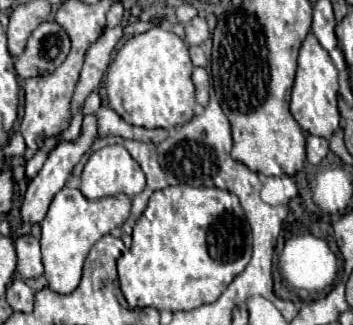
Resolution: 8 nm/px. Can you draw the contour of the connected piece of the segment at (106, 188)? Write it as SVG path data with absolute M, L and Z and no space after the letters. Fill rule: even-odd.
M106 145L98 151L94 151L84 165L82 171L82 185L80 191L86 199L100 199L116 193L126 193L130 197L138 195L146 187L146 177L140 169L140 165L130 157L130 153L122 145Z

